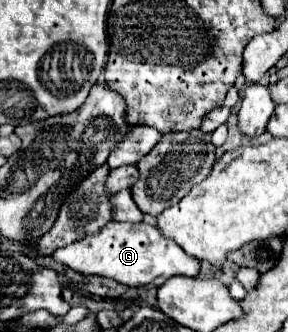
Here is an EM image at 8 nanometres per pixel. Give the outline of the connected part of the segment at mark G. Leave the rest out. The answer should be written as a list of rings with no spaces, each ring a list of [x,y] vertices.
[[[111,221],[97,235],[57,249],[51,259],[83,275],[109,277],[129,287],[161,287],[173,275],[197,277],[201,269],[199,259],[187,255],[173,239],[165,239],[157,227],[147,223]]]

